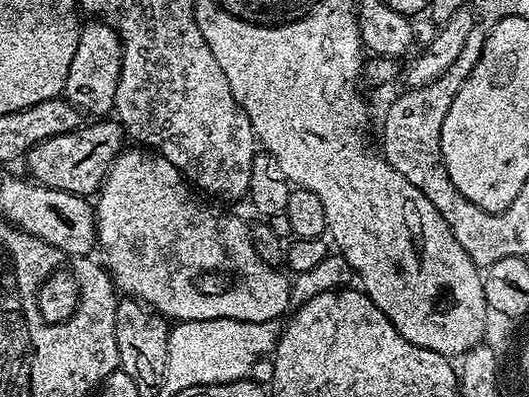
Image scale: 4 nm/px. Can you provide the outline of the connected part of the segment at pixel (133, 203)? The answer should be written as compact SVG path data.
M141 147L132 148L126 148L117 156L113 166L109 168L109 174L105 177L105 182L101 184L101 188L95 197L99 257L105 268L109 270L113 284L117 286L118 290L125 295L136 295L150 310L156 311L166 318L172 319L174 322L206 321L207 319L239 319L240 321L250 321L251 323L264 325L266 323L276 322L278 320L276 317L282 316L281 318L284 318L291 305L290 278L288 276L285 276L286 278L280 277L277 271L270 271L258 253L247 251L247 237L246 234L245 237L241 234L240 219L232 217L229 213L220 213L219 210L212 209L207 202L200 201L200 199L205 199L202 199L194 192L189 182L185 180L184 175L167 158L162 157L160 153L146 151Z

